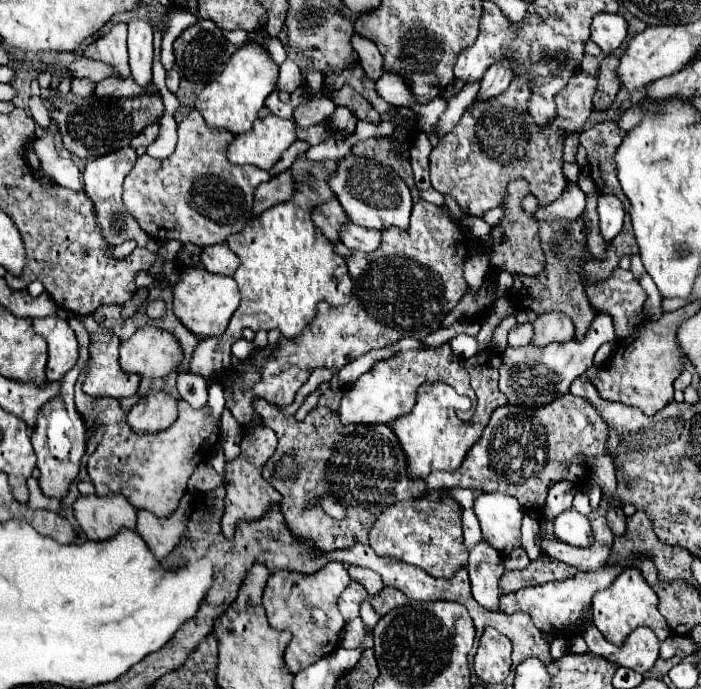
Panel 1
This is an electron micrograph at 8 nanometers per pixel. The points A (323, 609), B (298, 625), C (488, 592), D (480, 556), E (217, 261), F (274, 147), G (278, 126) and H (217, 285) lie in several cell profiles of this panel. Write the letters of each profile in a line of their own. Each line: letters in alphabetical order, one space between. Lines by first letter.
A B
C D
E
F G
H

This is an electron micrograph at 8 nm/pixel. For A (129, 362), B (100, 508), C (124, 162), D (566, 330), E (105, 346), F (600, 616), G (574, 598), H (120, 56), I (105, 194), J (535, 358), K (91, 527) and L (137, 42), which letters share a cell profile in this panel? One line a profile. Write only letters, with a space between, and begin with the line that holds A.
A
B K
C I
D
E
F
G
H
J
L

